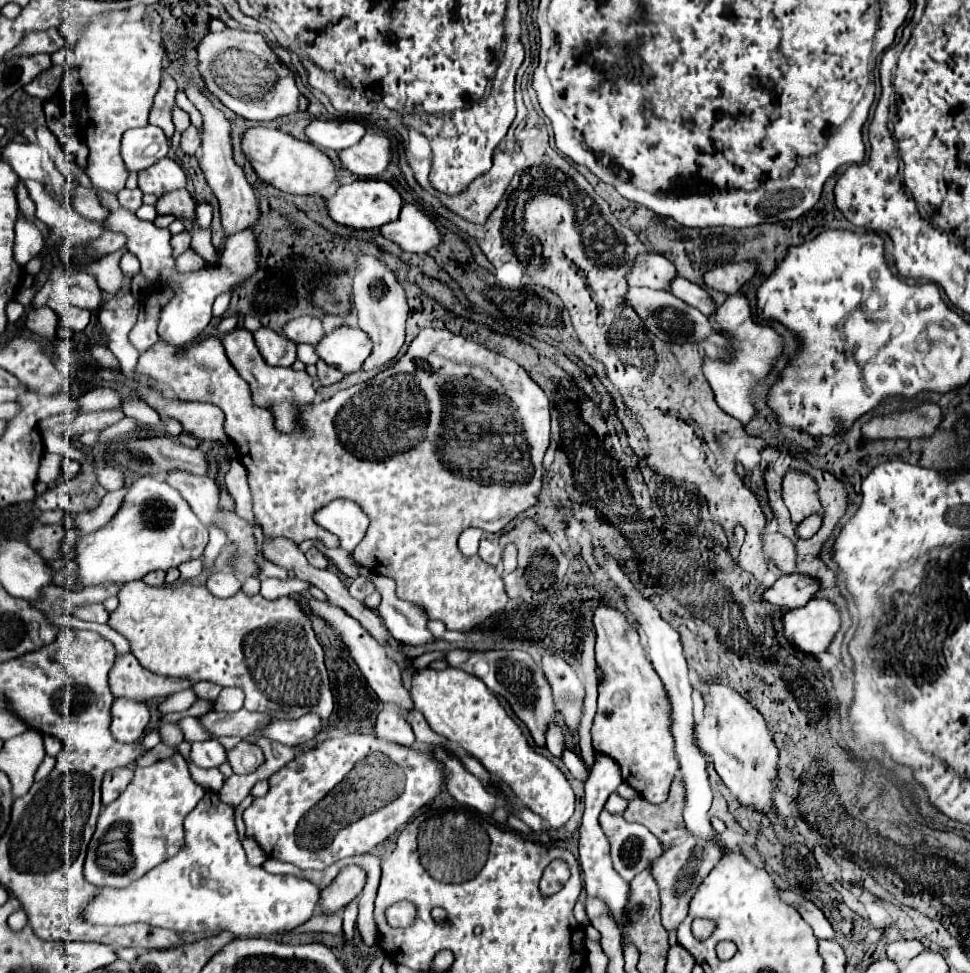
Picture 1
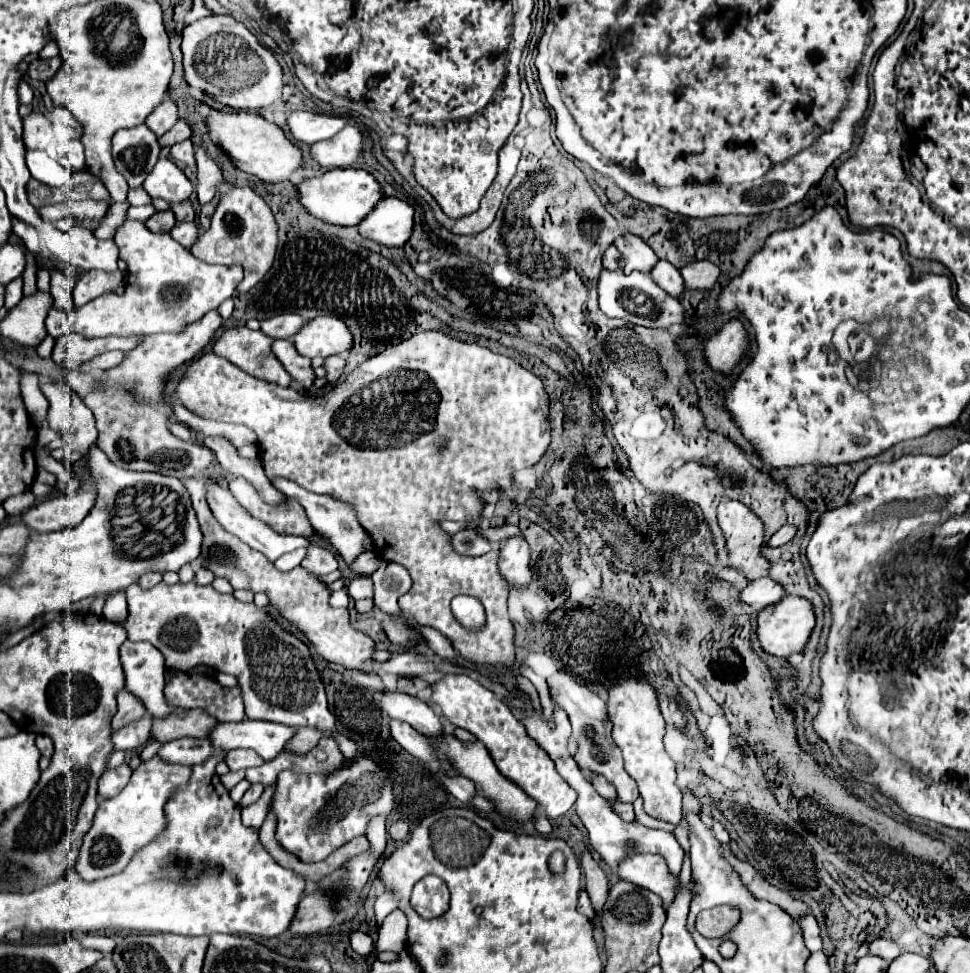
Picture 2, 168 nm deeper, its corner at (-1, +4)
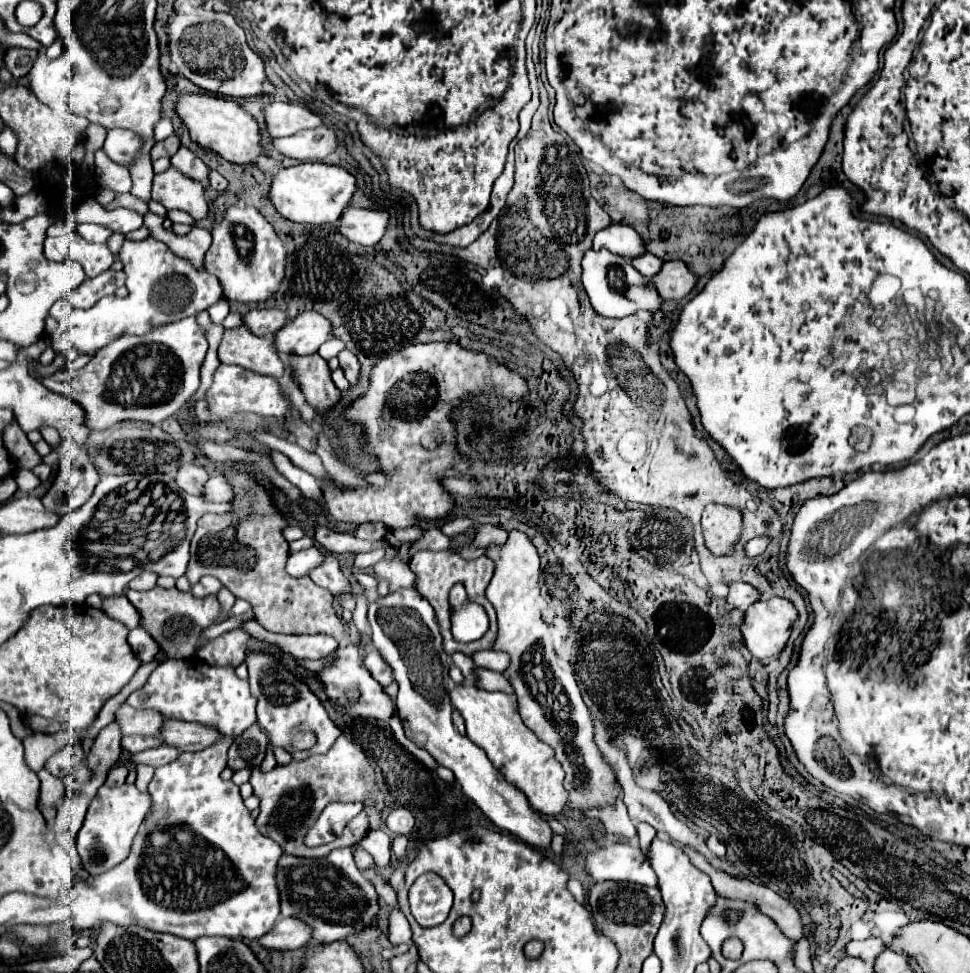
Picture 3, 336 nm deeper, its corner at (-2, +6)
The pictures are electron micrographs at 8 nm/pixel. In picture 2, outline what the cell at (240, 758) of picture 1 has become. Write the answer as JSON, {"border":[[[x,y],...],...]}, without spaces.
{"border":[[[237,749],[237,751],[229,751],[227,753],[225,763],[229,765],[231,771],[239,771],[239,769],[249,769],[249,767],[259,767],[265,761],[253,749]]]}

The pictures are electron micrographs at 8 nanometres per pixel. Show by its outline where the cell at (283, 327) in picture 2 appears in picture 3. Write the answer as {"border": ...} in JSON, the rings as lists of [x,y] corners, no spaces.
{"border":[[[252,309],[242,315],[244,325],[258,337],[272,337],[286,323],[286,313],[278,309]]]}

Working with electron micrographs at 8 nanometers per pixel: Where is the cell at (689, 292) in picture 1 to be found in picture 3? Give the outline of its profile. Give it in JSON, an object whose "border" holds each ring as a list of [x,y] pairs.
{"border":[[[646,253],[646,255],[638,255],[632,259],[632,267],[640,273],[640,275],[646,275],[646,277],[652,277],[654,273],[660,271],[662,267],[662,259],[654,257],[652,253]]]}

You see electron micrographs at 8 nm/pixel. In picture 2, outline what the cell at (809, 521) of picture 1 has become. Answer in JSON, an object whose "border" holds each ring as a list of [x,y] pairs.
{"border":[[[785,525],[785,527],[781,527],[775,535],[769,537],[767,545],[769,545],[769,547],[781,547],[781,545],[789,543],[795,535],[797,535],[797,527],[795,527],[795,525]]]}

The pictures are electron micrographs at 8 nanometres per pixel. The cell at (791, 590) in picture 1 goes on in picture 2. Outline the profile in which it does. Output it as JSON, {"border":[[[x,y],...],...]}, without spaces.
{"border":[[[763,577],[757,581],[751,581],[743,591],[741,591],[741,601],[745,601],[747,605],[757,605],[757,607],[767,607],[773,605],[777,601],[781,601],[781,597],[787,595],[783,585],[777,585],[777,581]]]}

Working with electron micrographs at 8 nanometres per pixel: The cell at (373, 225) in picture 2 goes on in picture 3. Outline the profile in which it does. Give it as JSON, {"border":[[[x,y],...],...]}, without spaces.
{"border":[[[348,207],[342,213],[342,219],[338,219],[336,231],[342,233],[352,243],[372,247],[382,239],[386,227],[388,227],[388,213]]]}

